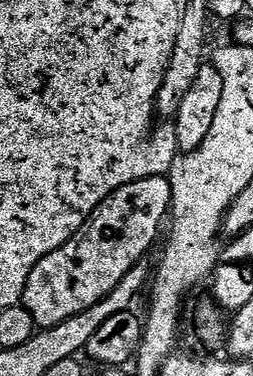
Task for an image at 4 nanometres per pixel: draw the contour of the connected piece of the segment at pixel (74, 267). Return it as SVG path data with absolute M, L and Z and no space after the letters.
M168 178L137 179L112 191L62 247L33 267L23 292L28 318L36 326L38 323L38 328L51 328L103 301L128 271L146 258L145 250L156 239L161 218L169 214Z

